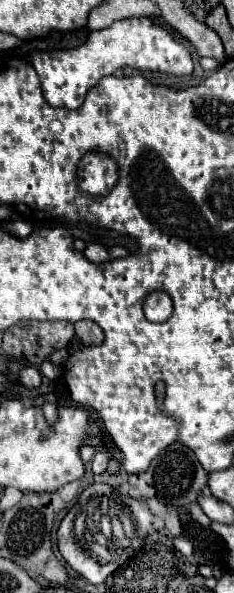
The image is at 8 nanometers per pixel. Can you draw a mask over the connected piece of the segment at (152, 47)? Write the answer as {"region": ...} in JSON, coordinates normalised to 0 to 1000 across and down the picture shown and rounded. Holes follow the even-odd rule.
{"region":[[[543,30],[500,34],[457,47],[380,54],[363,74],[303,84],[132,84],[132,108],[150,111],[175,137],[184,159],[218,179],[338,182],[363,169],[372,152],[423,138],[423,132],[483,125],[517,111],[560,111],[577,118],[697,121],[739,128],[791,128],[825,121],[816,88],[697,44],[662,40],[645,30]],[[645,64],[645,67],[611,67]]]}

